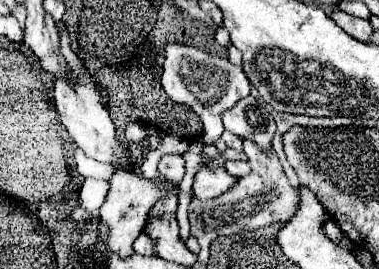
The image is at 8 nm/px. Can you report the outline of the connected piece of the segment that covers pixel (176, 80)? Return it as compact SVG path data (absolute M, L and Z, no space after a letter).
M168 44L166 46L162 86L174 102L182 102L190 106L202 118L204 122L202 136L208 146L212 146L214 140L218 140L220 134L224 132L224 126L220 120L222 112L234 106L240 98L246 98L250 94L250 82L240 66L232 64L228 58L214 56L210 52L204 52L188 44Z

